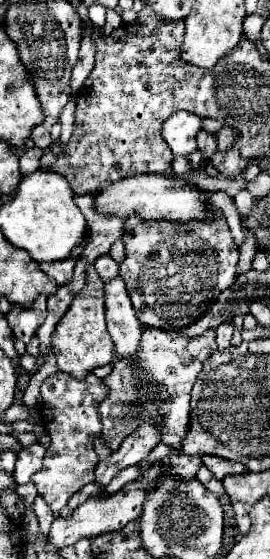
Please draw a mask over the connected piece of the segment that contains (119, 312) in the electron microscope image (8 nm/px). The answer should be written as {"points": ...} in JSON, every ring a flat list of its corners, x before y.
{"points":[[115,278,105,284,105,316,107,330,113,338,117,356,121,358,137,356,143,324,137,320,133,312,131,300,121,278]]}

